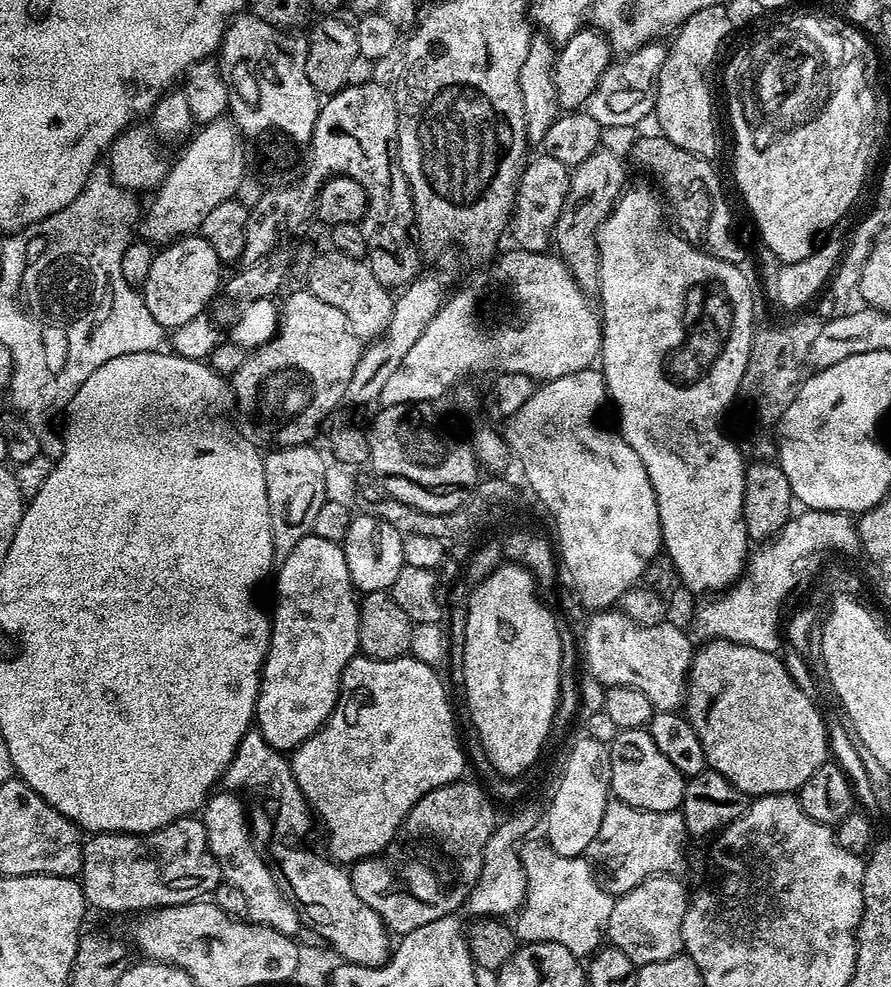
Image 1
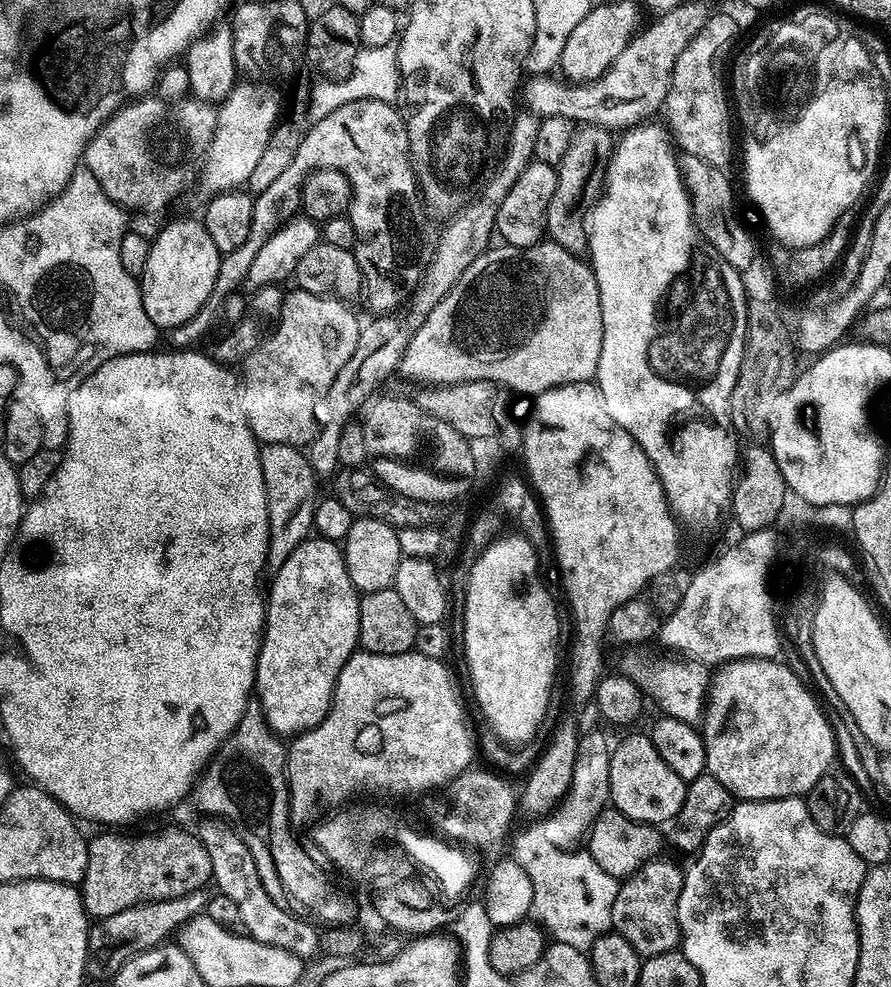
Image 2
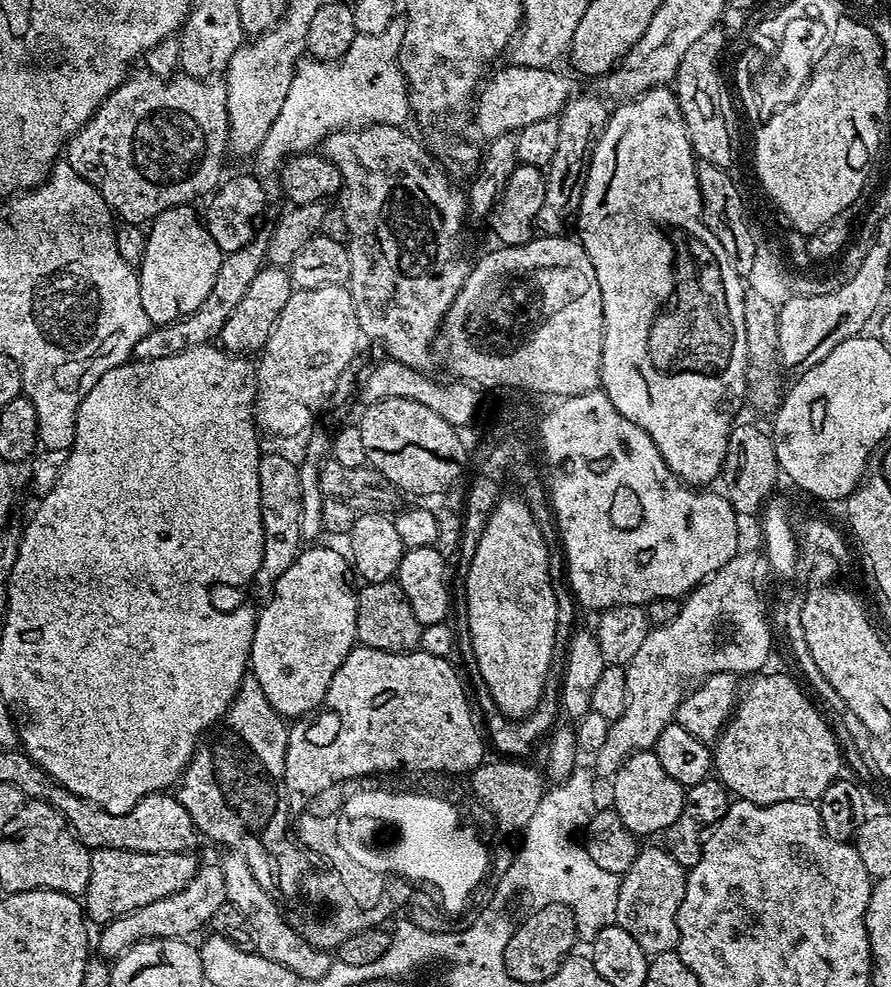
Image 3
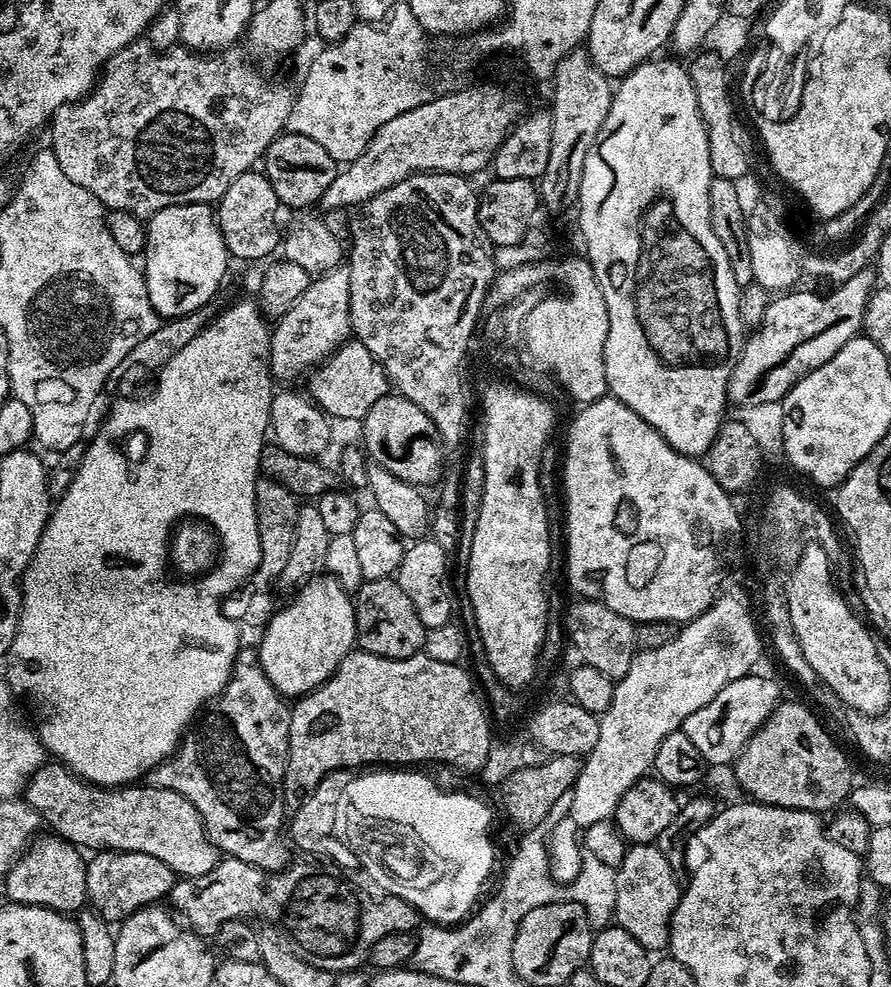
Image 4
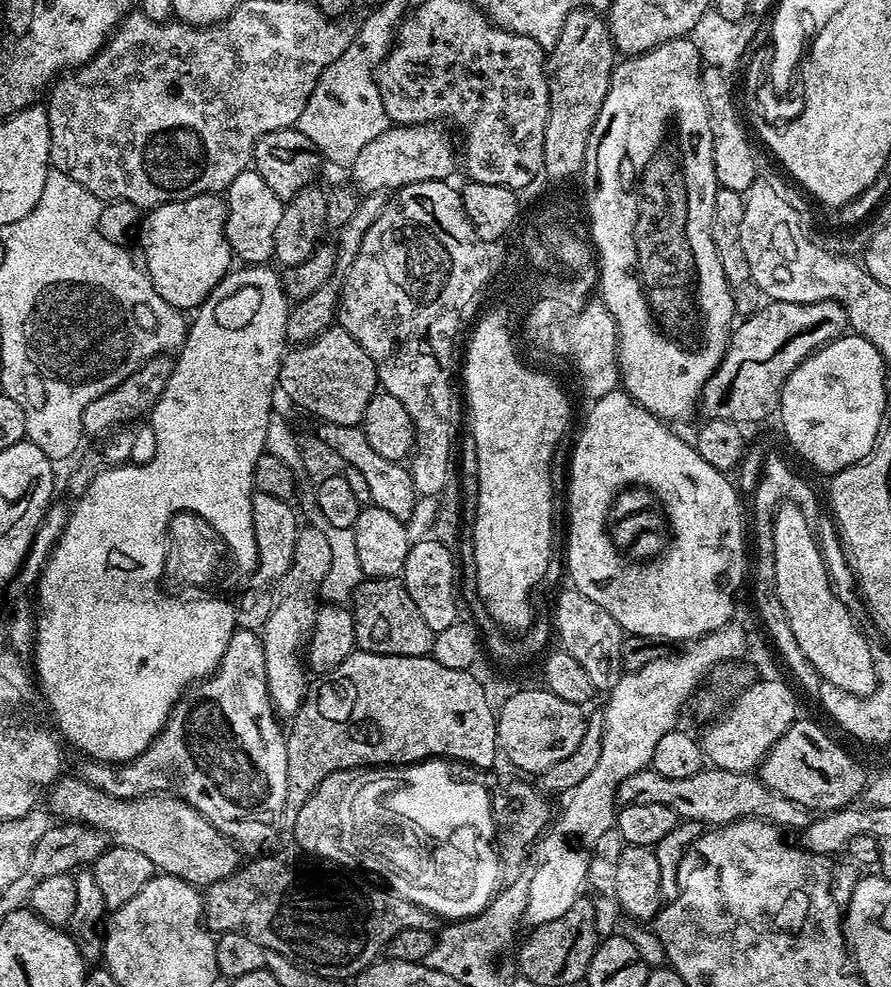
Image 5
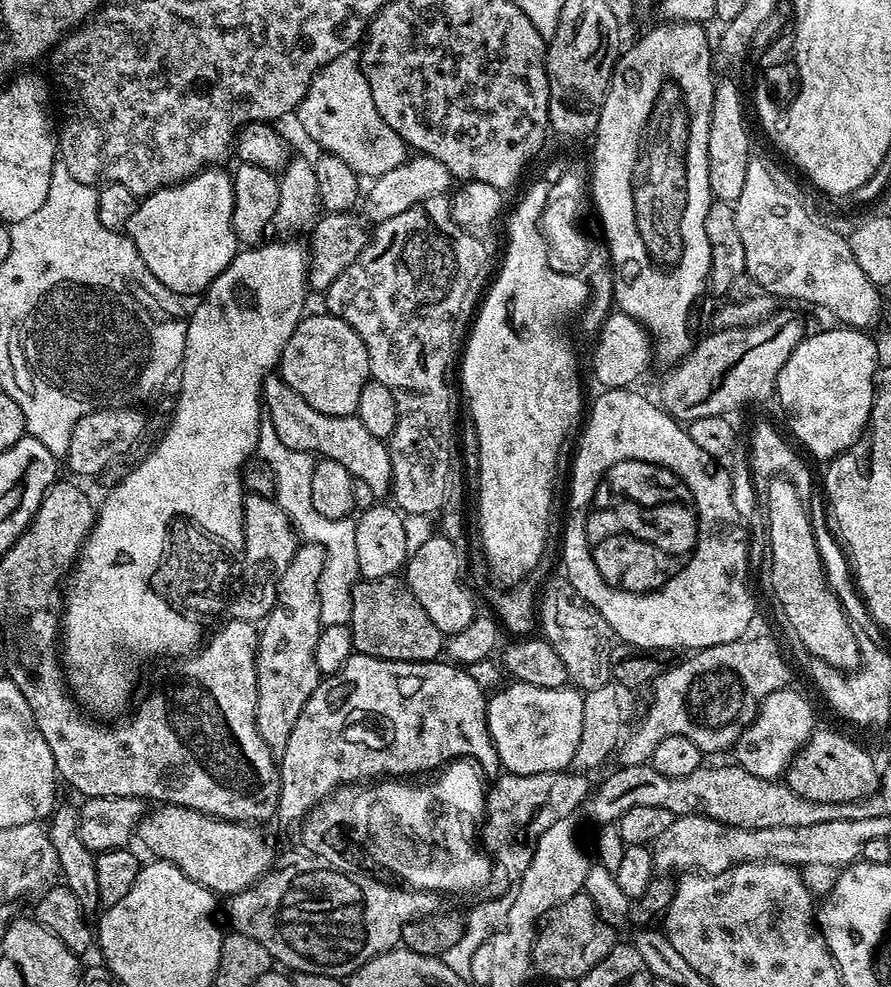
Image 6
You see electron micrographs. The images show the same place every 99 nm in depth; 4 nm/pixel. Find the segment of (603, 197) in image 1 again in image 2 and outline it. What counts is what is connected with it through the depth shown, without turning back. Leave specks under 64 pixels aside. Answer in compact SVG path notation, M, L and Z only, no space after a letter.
M584 126L575 133L572 148L556 168L558 186L554 186L554 198L546 214L546 236L549 241L570 254L583 257L588 251L588 213L600 201L608 179L608 163L612 161L614 136L607 128Z

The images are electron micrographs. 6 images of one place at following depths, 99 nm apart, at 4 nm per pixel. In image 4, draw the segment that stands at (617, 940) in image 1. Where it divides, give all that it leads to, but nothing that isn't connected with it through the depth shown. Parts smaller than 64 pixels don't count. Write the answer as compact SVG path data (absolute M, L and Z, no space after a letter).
M655 843L632 844L616 868L615 923L650 954L663 953L668 947L668 928L682 891L681 881L676 881L676 872Z

